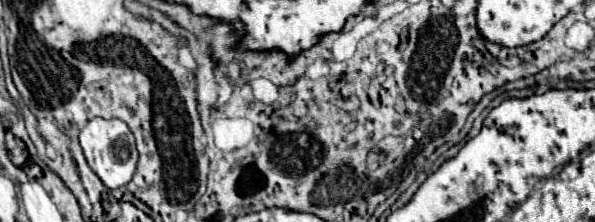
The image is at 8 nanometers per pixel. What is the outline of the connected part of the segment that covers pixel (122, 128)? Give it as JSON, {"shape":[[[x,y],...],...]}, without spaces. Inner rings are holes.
{"shape":[[[93,118],[81,130],[79,142],[81,142],[81,148],[83,148],[83,154],[85,154],[89,168],[101,178],[101,182],[107,188],[113,190],[113,188],[121,188],[131,182],[131,178],[135,174],[135,166],[137,166],[137,148],[135,148],[133,134],[123,120]]]}

